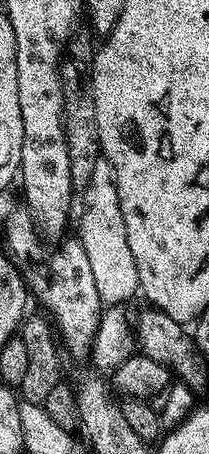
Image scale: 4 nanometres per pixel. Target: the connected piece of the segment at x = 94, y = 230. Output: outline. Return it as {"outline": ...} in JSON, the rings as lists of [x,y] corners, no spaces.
{"outline":[[[82,192],[88,198],[88,212],[79,209],[78,216],[84,219],[84,240],[80,243],[82,250],[88,248],[86,258],[92,256],[90,264],[91,273],[96,272],[94,280],[100,280],[100,284],[116,284],[116,288],[100,288],[98,292],[104,292],[104,297],[100,299],[101,305],[111,306],[113,304],[127,305],[132,300],[128,292],[135,297],[137,291],[128,288],[128,284],[139,287],[138,270],[134,266],[134,254],[128,256],[130,242],[124,242],[126,238],[126,222],[120,224],[122,214],[116,216],[116,210],[120,204],[112,204],[108,196],[100,196],[100,192]]]}

